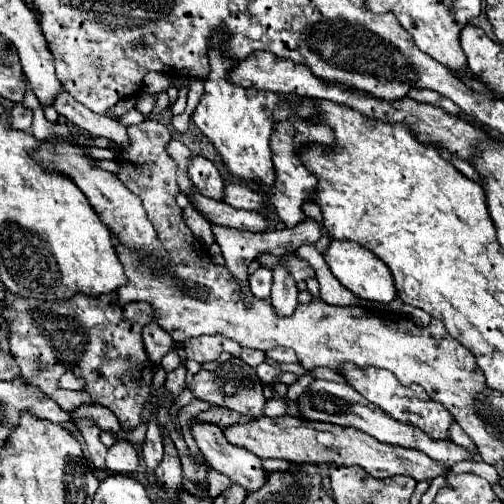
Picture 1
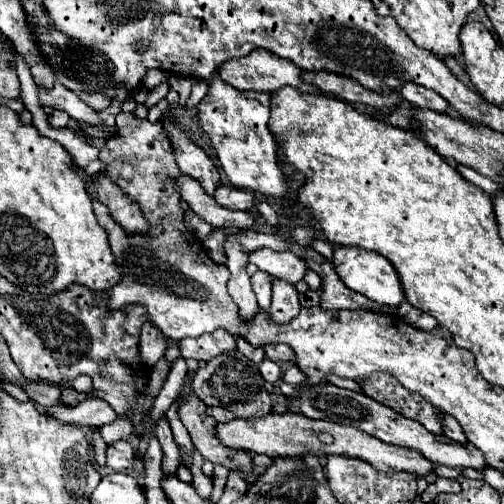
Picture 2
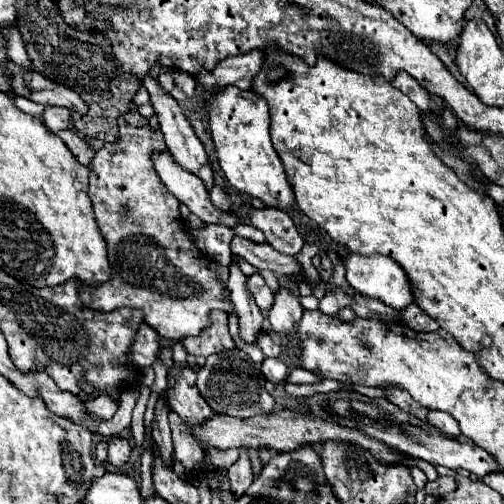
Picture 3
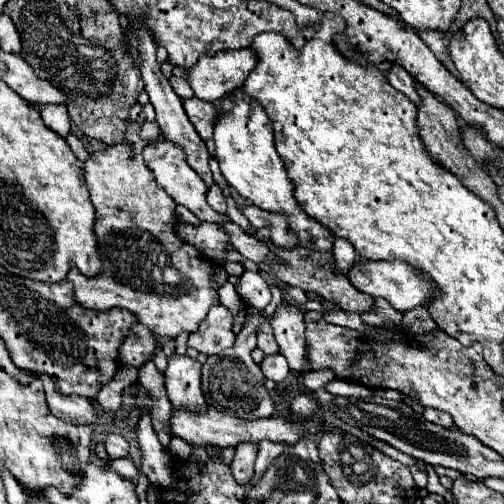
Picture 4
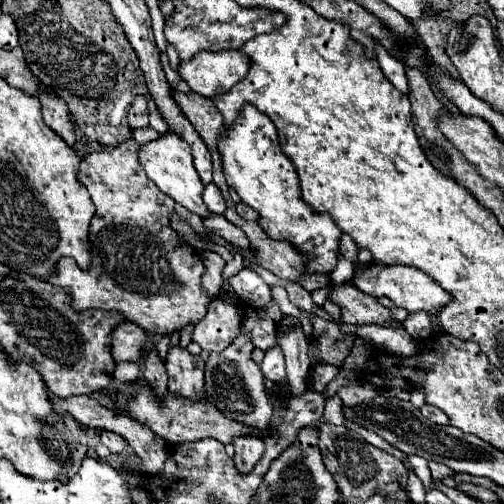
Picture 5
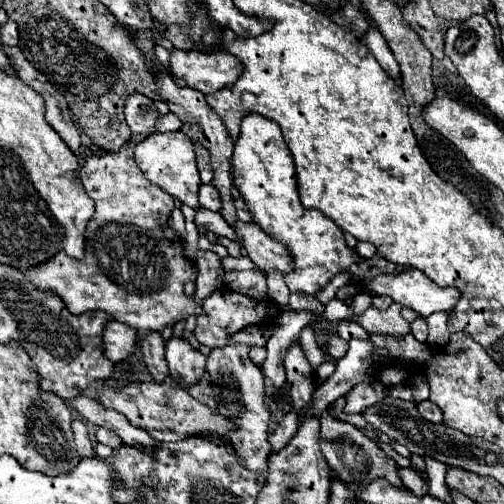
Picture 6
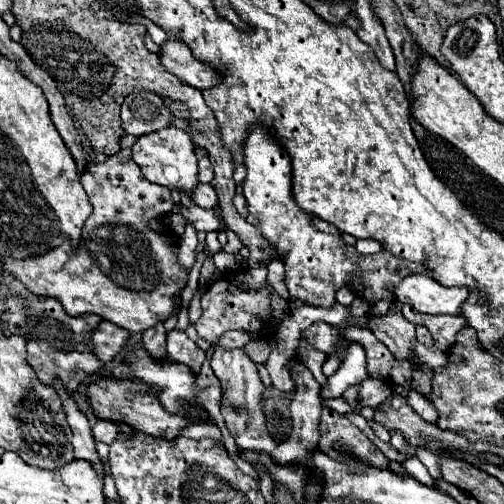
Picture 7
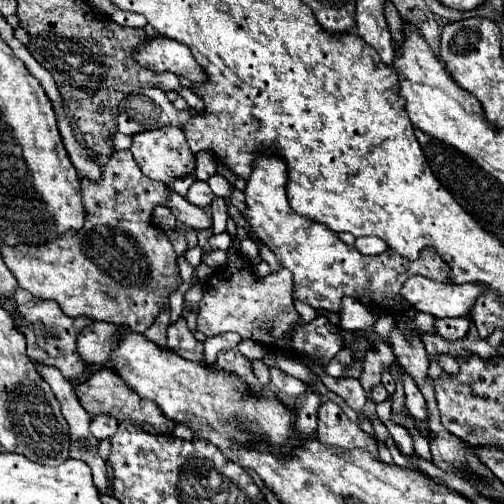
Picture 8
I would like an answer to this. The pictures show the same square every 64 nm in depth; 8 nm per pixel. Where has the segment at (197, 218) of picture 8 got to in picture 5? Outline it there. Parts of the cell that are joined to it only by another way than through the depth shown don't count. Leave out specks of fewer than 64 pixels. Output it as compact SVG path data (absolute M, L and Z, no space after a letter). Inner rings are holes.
M212 214L208 220L204 220L204 228L210 230L212 234L228 240L230 244L238 246L240 250L244 252L252 252L252 246L250 246L250 240L246 238L246 234L234 226L232 222L228 222L224 216L218 216L218 214Z

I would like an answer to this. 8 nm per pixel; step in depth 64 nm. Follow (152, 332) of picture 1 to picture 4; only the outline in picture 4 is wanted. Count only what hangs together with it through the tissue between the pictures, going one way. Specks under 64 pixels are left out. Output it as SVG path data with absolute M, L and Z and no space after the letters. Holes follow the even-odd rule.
M136 324L132 326L128 340L124 340L124 344L120 346L120 362L140 368L154 356L156 344L156 336L144 324Z

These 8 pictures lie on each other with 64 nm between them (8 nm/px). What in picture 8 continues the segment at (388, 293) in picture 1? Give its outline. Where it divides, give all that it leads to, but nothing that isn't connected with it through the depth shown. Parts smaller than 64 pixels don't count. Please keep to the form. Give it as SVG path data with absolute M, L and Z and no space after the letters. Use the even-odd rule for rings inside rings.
M412 276L404 282L400 294L406 302L410 302L416 310L432 314L436 318L456 318L466 316L470 306L476 302L486 288L480 284L448 284L448 282L434 282L430 278Z

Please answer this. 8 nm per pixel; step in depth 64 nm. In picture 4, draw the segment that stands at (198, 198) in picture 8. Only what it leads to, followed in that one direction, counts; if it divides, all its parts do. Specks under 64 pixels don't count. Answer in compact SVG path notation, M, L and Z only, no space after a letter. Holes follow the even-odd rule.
M214 184L214 186L210 186L210 190L208 190L208 204L216 210L216 212L226 212L226 200L224 200L224 196L222 196L222 190Z

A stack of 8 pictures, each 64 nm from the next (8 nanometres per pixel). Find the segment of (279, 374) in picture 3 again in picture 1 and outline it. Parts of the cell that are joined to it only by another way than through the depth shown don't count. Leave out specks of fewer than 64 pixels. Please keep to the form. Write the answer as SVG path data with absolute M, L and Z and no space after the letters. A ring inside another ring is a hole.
M262 362L262 364L256 368L256 374L258 374L258 378L260 378L264 384L272 384L272 382L276 382L276 378L278 378L278 370L276 370L274 366L270 366L268 362Z

